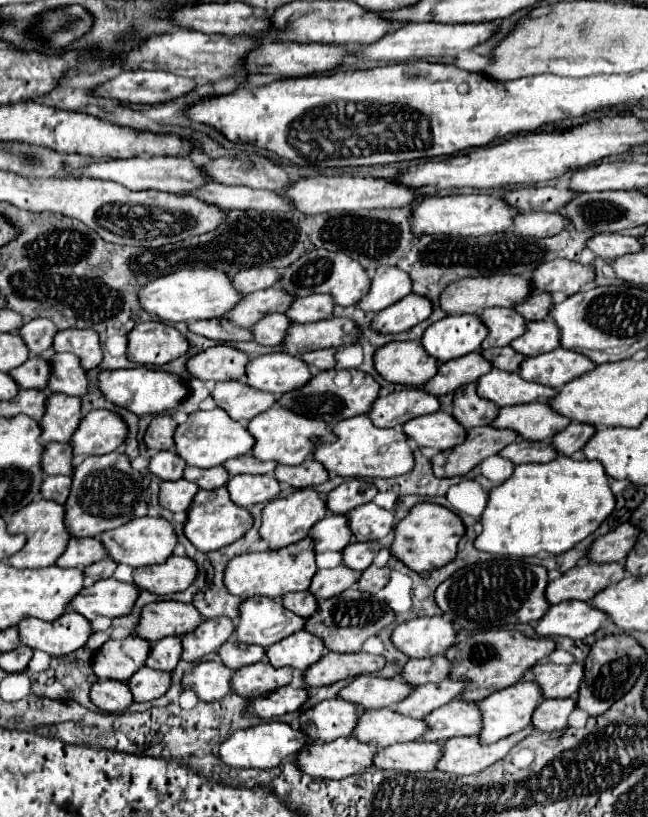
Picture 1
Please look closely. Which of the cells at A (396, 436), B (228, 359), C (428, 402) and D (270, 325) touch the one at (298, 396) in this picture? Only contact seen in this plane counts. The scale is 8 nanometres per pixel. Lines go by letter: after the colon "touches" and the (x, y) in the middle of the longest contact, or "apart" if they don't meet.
A: touches (354, 416)
B: apart
C: touches (373, 404)
D: apart

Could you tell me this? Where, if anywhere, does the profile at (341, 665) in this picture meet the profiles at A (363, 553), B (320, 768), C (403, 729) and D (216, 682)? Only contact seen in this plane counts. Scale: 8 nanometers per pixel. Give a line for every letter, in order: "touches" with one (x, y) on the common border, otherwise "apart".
A: apart
B: apart
C: apart
D: apart

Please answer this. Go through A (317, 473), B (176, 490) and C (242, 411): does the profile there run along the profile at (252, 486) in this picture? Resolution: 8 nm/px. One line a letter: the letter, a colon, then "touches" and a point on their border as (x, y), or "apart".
A: touches (277, 479)
B: apart
C: apart

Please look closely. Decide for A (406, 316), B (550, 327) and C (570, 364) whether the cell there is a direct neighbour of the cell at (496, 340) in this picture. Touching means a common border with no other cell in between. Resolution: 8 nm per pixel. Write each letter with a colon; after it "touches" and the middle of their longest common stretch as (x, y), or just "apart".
A: apart
B: touches (519, 336)
C: apart

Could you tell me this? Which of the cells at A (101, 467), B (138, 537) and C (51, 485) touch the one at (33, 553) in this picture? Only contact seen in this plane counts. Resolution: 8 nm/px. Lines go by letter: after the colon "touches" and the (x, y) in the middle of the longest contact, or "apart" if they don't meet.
A: touches (65, 521)
B: apart
C: touches (53, 500)

